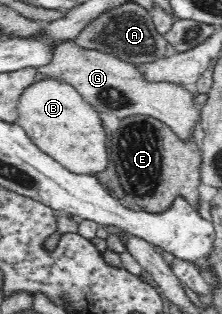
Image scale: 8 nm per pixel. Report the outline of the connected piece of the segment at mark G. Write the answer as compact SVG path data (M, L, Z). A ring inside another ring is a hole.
M73 40L53 43L53 55L47 65L37 70L40 76L56 78L67 83L93 106L101 115L114 115L119 120L129 115L151 116L166 123L181 139L199 134L200 107L193 103L195 97L189 87L173 83L148 83L132 62L97 49L83 48Z

